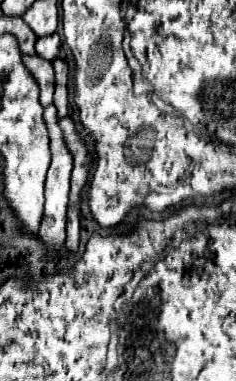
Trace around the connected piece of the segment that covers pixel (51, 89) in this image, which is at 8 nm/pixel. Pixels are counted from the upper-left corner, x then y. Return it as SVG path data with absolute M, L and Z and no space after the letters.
M37 54L23 56L23 62L39 82L43 106L49 106L53 102L53 94L55 94L55 70L53 70L53 64L47 62L45 58L39 58Z

